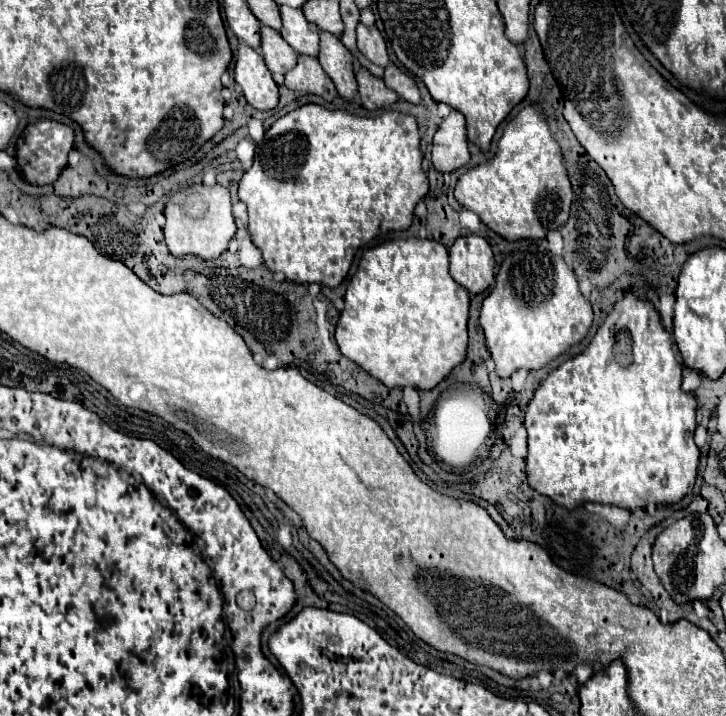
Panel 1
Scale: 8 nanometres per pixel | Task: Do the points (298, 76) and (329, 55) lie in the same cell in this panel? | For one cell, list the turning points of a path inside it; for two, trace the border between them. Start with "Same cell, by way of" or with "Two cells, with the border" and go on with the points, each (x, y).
Two cells, with the border (317, 57), (324, 72), (332, 79), (337, 95)

